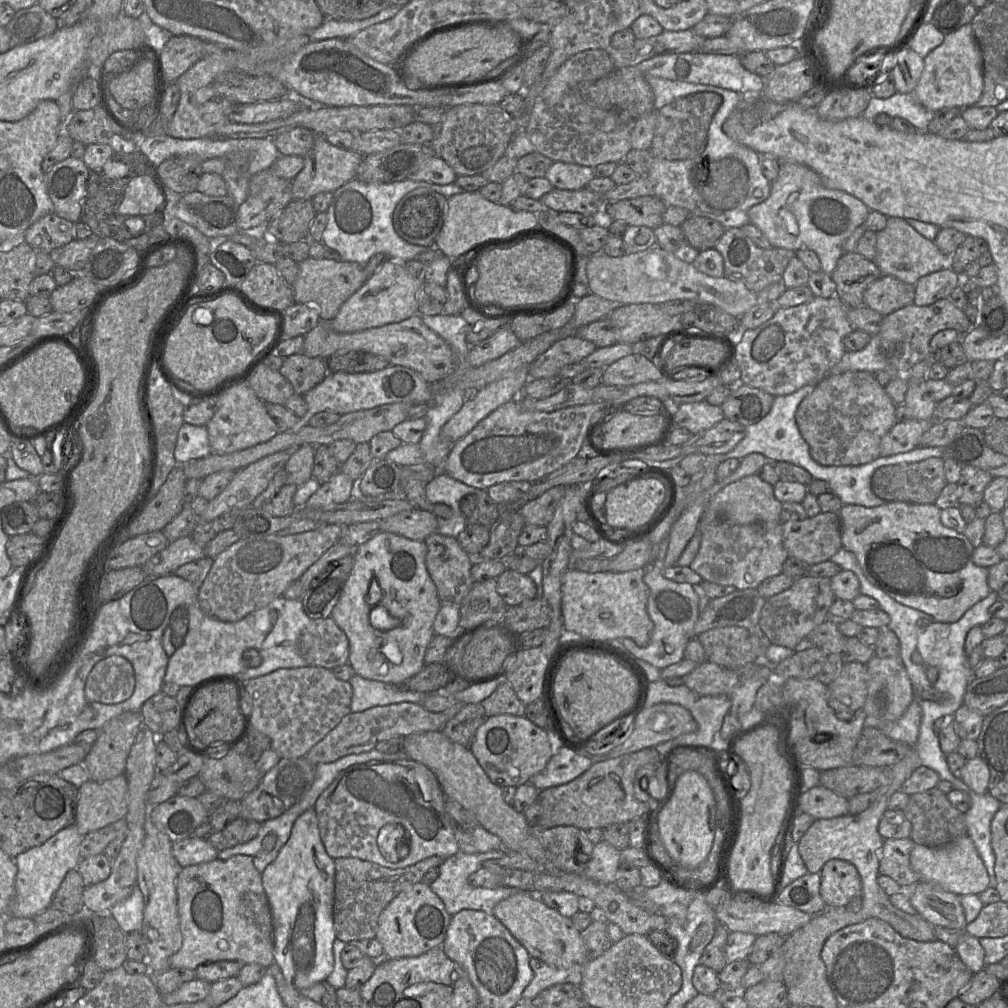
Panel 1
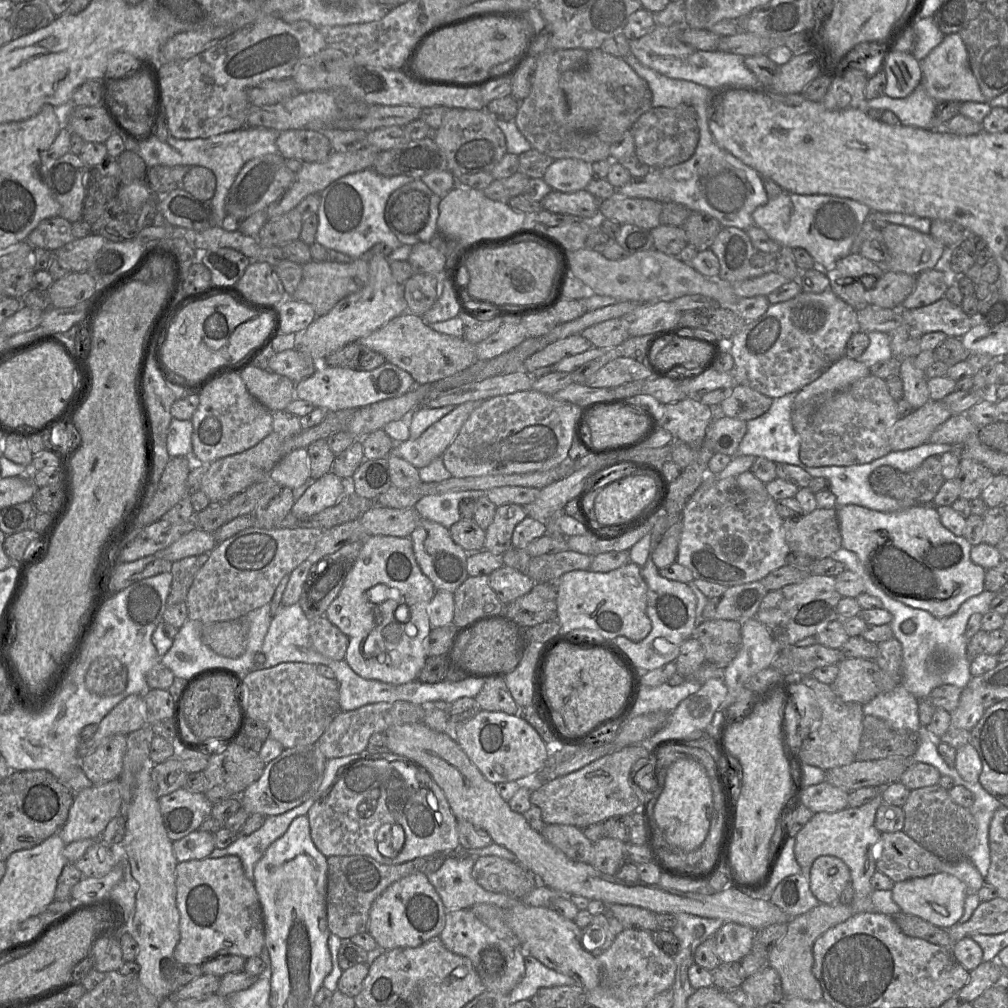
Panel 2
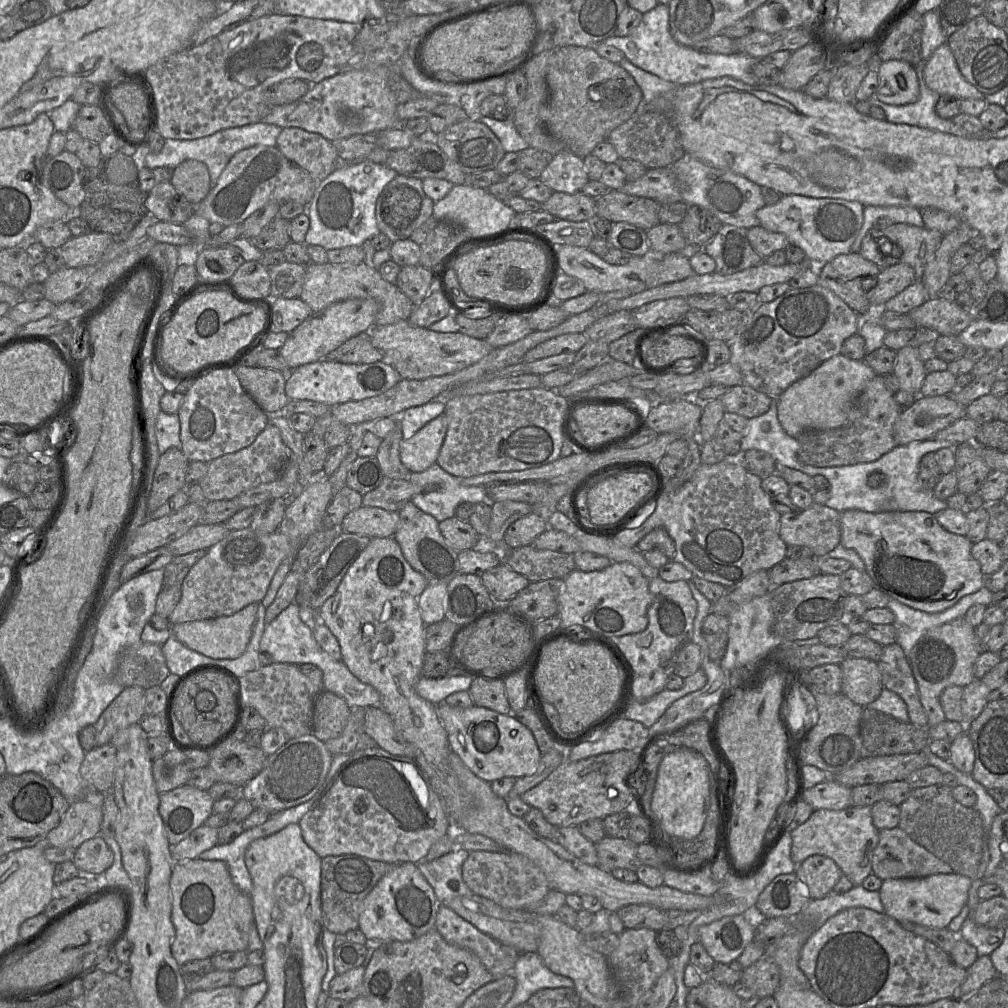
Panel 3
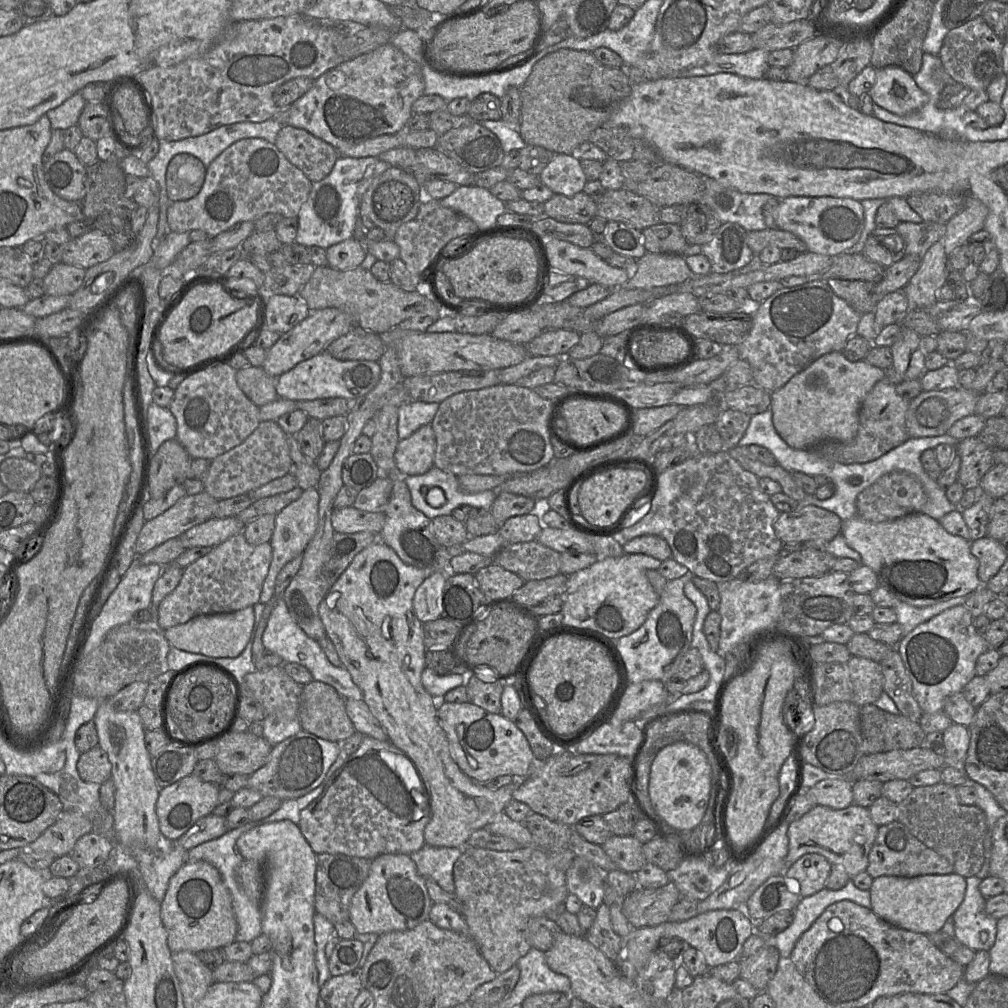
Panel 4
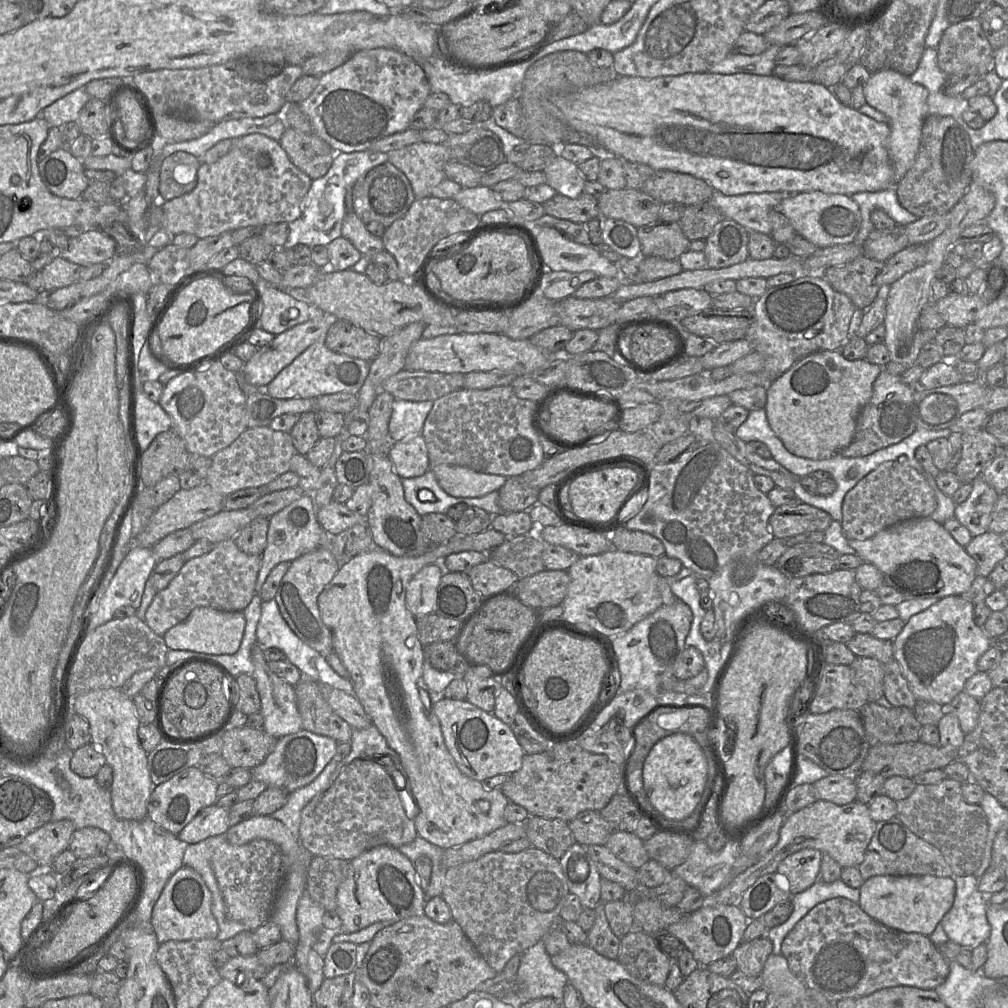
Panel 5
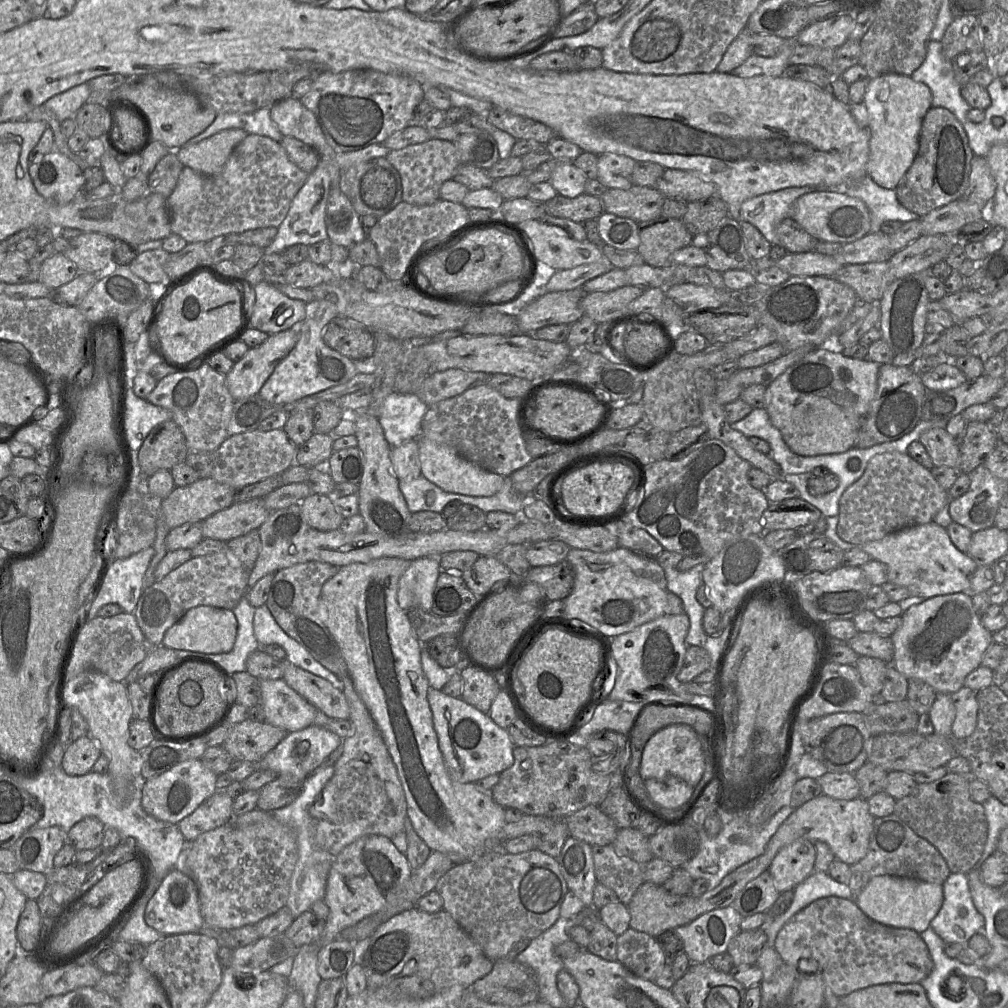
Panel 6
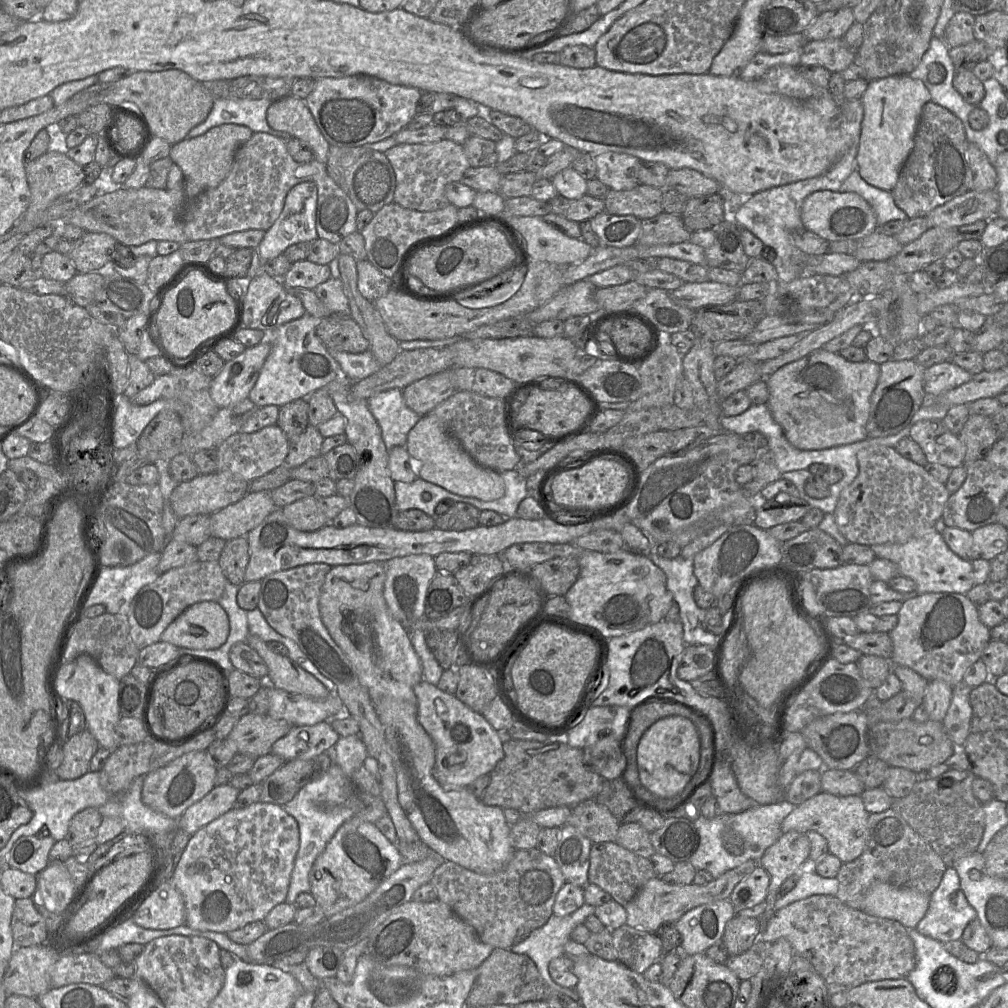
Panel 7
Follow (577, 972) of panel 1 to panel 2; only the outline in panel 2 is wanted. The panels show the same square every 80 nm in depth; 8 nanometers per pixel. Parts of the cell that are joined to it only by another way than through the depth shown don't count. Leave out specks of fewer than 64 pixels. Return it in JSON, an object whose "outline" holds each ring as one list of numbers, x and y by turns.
{"outline":[[525,953,524,963,523,978,507,995,509,1004,530,1000,539,988,576,985,574,979,544,966,530,954]]}

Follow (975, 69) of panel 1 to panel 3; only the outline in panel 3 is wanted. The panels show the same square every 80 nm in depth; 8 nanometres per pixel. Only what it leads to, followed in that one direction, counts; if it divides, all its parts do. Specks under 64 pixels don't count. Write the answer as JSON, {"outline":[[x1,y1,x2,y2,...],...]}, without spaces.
{"outline":[[947,42,939,46,927,60,924,77,927,86,940,95,959,99,985,98,985,95,962,75]]}

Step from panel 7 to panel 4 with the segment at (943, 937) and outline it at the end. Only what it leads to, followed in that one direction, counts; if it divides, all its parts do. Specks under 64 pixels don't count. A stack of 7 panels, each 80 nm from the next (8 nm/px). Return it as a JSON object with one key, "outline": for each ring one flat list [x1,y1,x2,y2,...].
{"outline":[[972,876,966,879,965,896,952,915,954,937,974,952,989,952,994,945,997,933,997,920,985,911,986,899,979,890,982,879]]}

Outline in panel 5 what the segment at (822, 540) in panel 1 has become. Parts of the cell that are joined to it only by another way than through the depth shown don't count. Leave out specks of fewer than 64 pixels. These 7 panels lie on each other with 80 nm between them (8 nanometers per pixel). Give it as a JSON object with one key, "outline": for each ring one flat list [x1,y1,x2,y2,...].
{"outline":[[801,502,776,507,769,527,775,538,787,539,804,532,825,532,832,521,827,512]]}

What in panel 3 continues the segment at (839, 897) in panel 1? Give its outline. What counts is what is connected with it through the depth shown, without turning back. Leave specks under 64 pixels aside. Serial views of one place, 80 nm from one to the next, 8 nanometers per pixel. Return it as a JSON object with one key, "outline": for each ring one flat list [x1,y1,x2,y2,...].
{"outline":[[813,855,797,866,795,875,803,884,808,897,816,900,830,894,843,873,832,859]]}

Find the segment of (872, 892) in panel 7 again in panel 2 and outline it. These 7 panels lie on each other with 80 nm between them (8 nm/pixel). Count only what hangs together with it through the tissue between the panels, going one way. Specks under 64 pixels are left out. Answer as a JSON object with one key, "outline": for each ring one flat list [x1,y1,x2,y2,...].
{"outline":[[937,873,895,883,891,889,893,901,905,914,917,916,930,924,950,929,959,923,964,912,967,886,947,873]]}

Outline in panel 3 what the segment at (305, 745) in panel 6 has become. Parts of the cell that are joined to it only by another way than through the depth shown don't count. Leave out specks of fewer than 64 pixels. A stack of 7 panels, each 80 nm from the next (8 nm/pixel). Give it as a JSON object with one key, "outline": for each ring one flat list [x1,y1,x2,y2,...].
{"outline":[[313,734,290,739,275,753,267,757,263,769,242,787,240,796,248,800,255,809,264,809,270,813,277,813,297,806,311,799,319,791,329,771,332,759,333,755,325,743]]}

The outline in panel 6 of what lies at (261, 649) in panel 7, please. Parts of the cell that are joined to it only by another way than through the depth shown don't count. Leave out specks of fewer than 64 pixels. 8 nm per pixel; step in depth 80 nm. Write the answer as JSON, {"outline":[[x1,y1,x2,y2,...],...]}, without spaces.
{"outline":[[287,659,282,661,285,683,318,711,334,719,349,719,350,709,343,692,327,680,305,671]]}

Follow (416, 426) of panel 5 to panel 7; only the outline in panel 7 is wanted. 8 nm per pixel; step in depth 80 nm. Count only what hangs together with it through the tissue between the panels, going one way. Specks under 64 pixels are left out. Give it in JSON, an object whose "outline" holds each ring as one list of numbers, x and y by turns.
{"outline":[[401,389,380,392,367,400,375,417,386,448,390,451,406,446,407,436,422,416,411,410,405,403]]}

